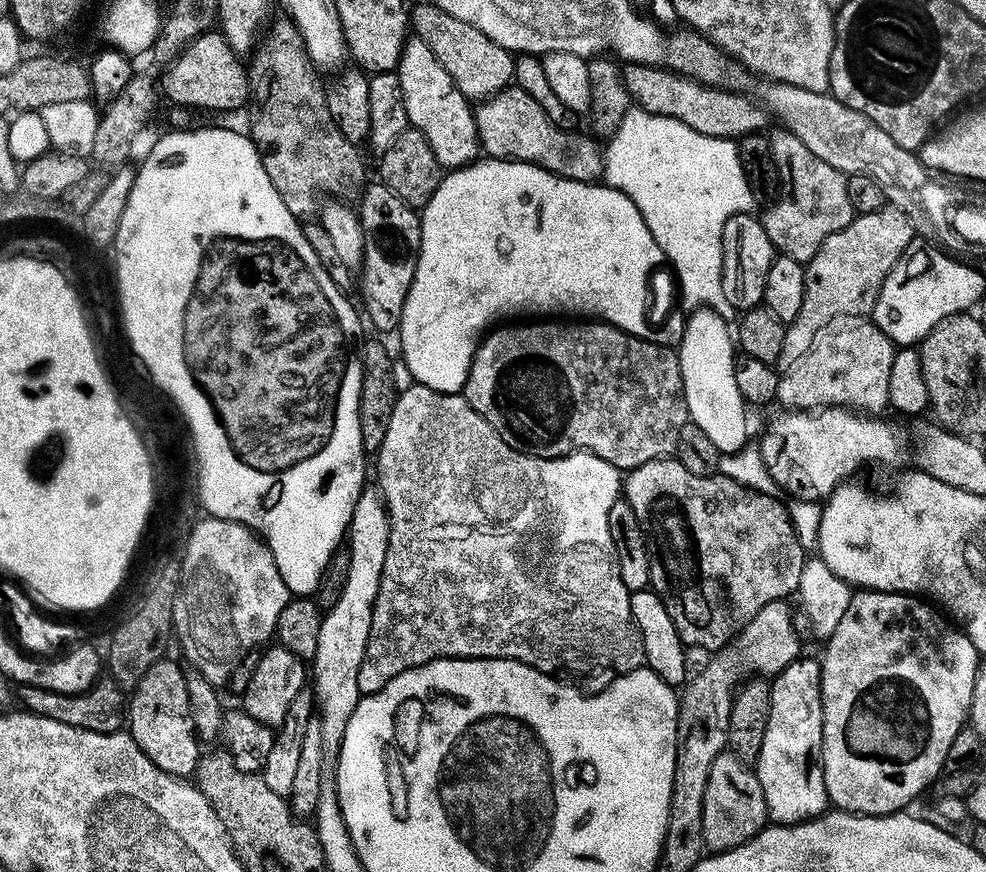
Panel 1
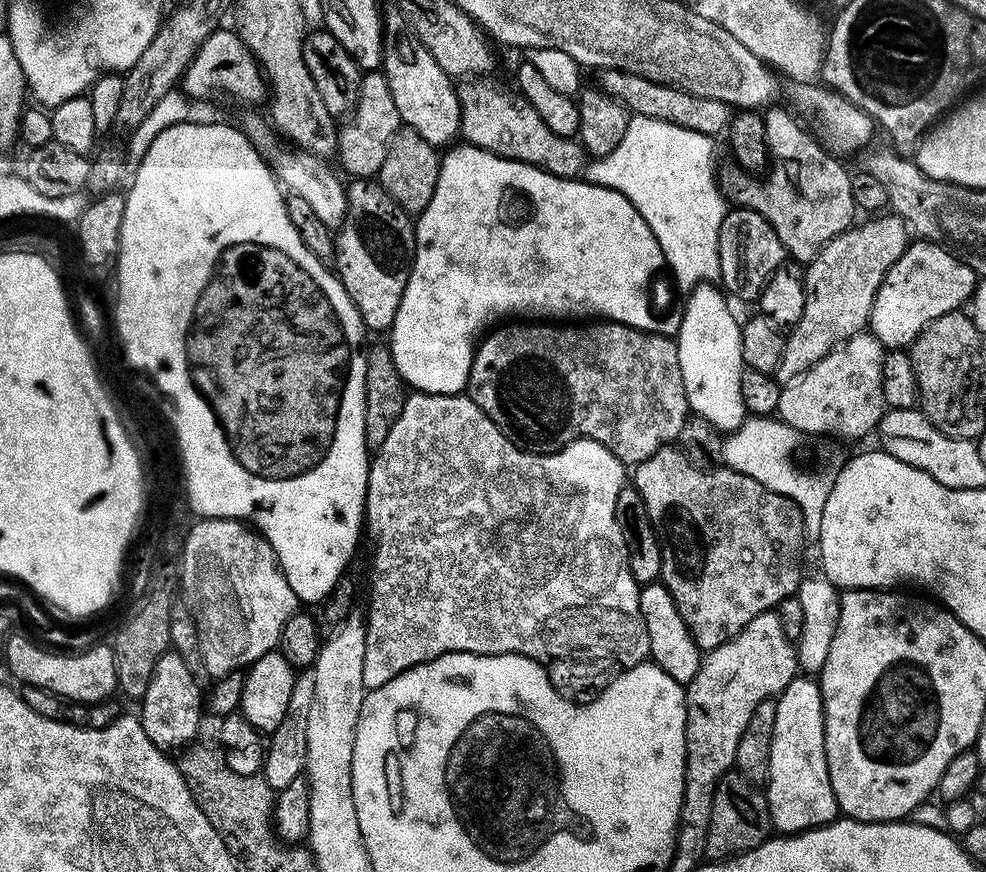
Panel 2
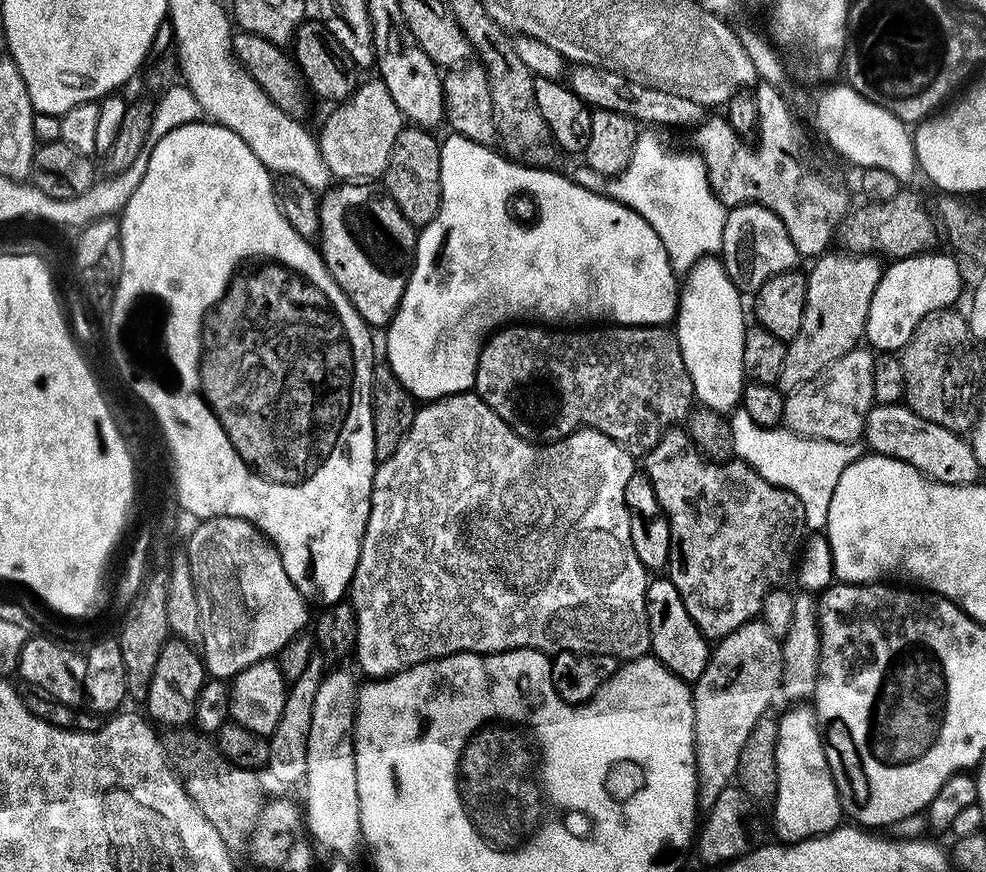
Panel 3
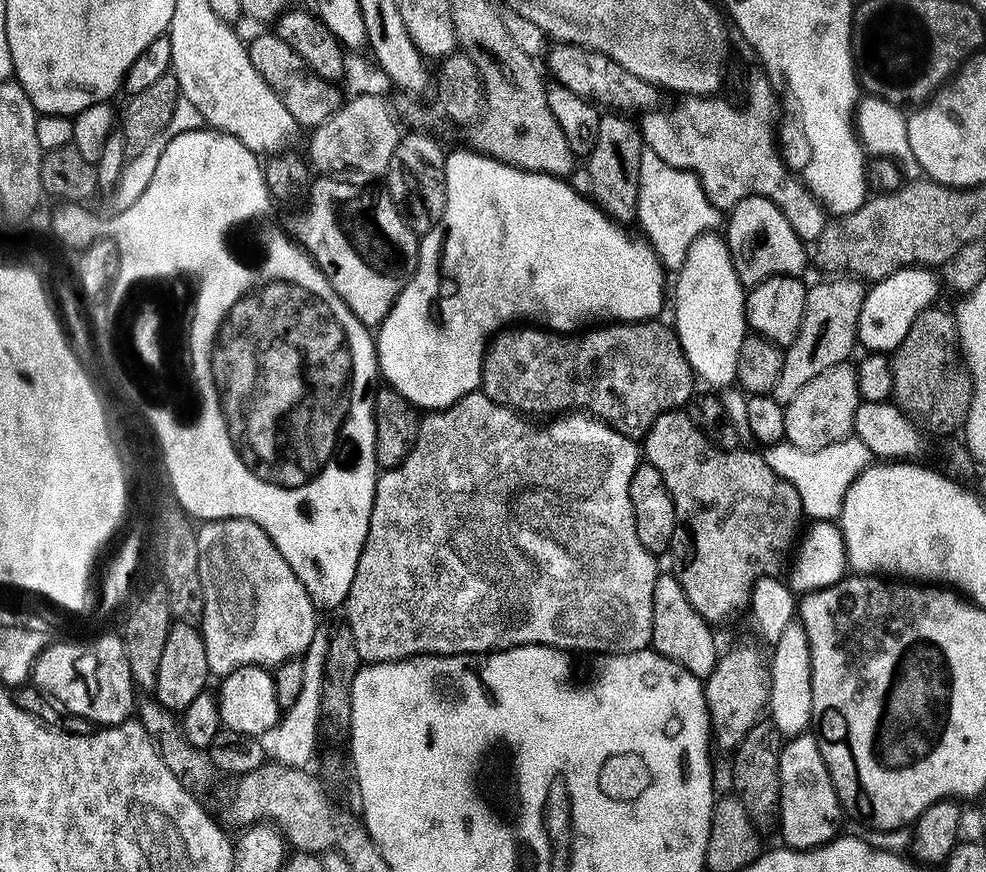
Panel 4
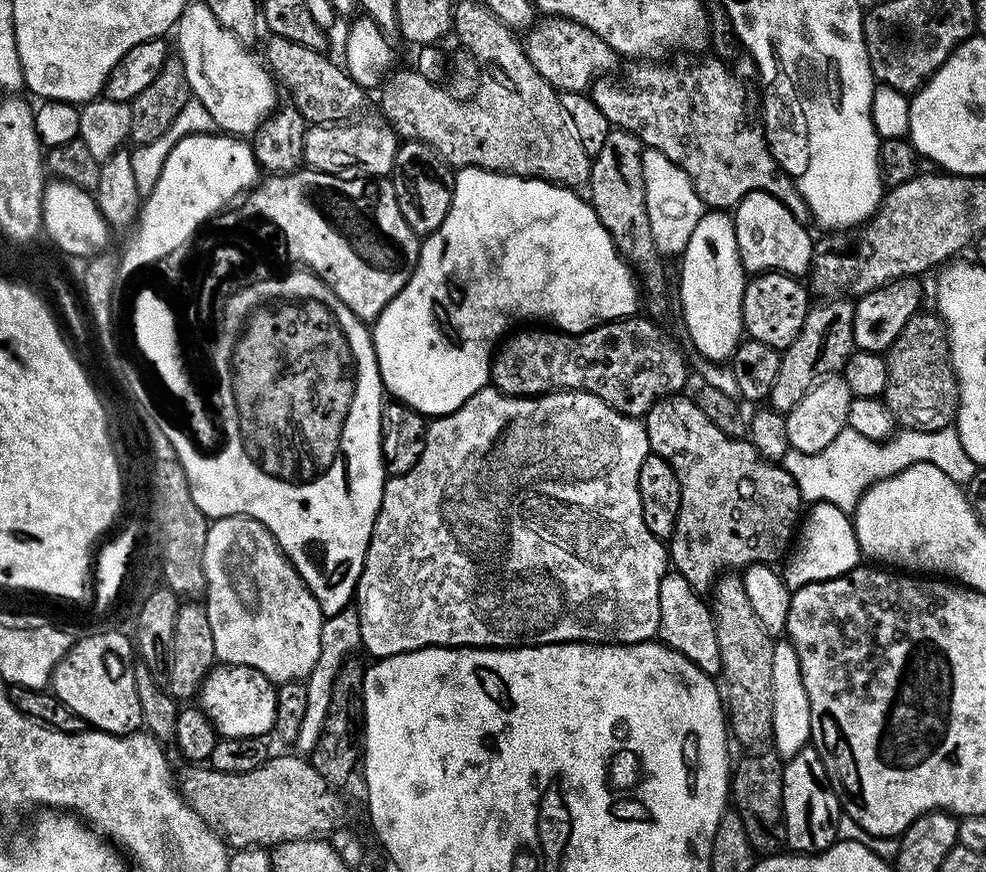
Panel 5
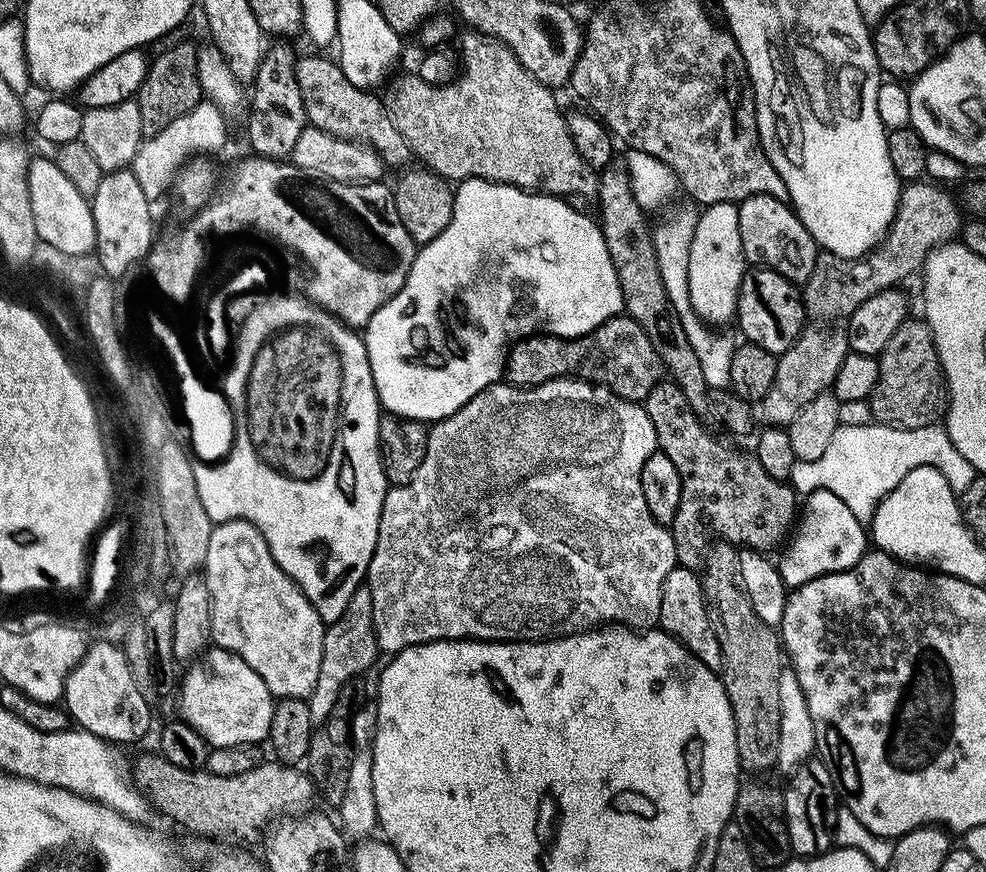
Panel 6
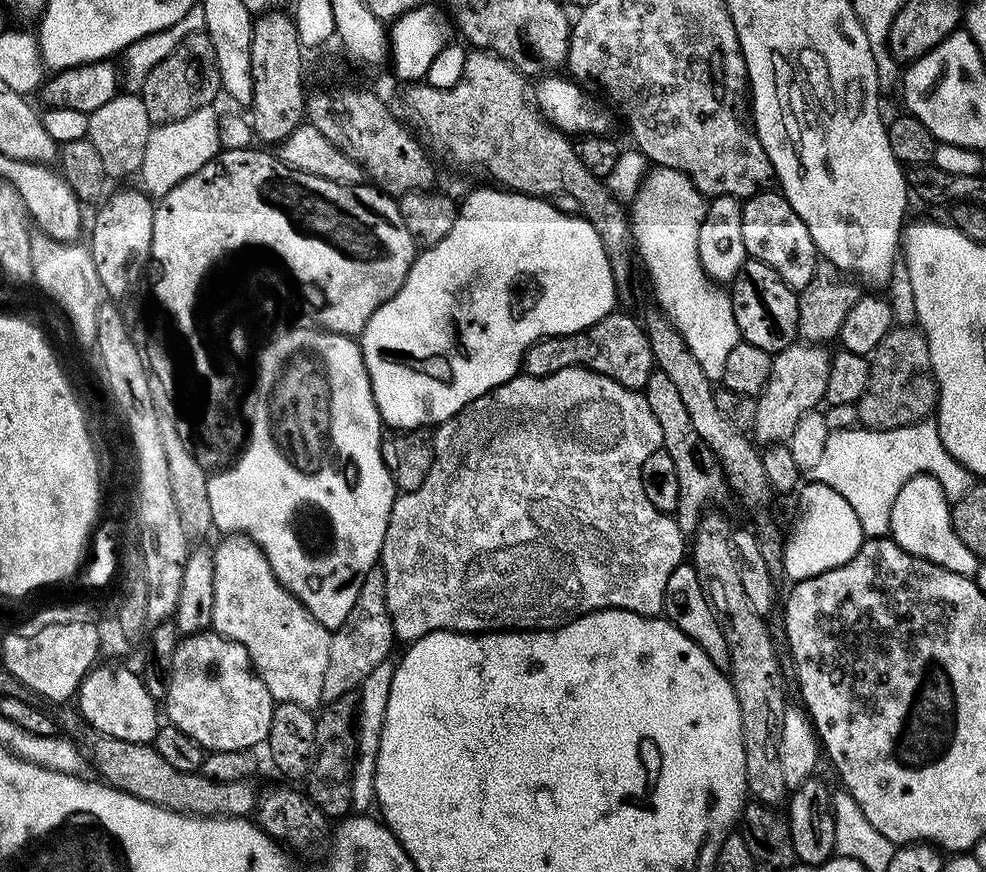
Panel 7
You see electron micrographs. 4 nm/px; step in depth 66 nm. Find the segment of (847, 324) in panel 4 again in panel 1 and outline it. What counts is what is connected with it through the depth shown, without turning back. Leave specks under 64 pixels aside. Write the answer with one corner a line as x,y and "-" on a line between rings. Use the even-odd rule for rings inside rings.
893,206
874,210
874,214
856,216
850,226
838,230
838,234
830,234
805,267
806,298
802,298
798,318
785,327
779,367
786,369
798,362
802,354
812,349
821,328
835,316
868,316
876,304
886,274
890,274
894,262
898,262
912,239
914,233
910,218

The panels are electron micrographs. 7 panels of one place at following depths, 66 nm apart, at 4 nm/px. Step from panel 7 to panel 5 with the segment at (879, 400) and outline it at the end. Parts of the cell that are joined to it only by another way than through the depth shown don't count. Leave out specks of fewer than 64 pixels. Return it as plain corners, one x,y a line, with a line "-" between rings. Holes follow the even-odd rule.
935,311
915,312
902,326
902,334
894,338
886,353
888,373
884,405
901,429
929,432
949,427
955,421
960,405
960,387
952,369
948,349
948,328

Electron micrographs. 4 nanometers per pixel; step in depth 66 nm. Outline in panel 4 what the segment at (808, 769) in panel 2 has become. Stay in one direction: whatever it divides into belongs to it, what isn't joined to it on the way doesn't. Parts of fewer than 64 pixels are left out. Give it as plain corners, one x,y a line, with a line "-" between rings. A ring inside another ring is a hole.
812,734
791,737
780,753
780,819
778,836
789,848
821,848
835,840
840,828
842,809
832,785
819,739
-
840,828
840,829
839,829

